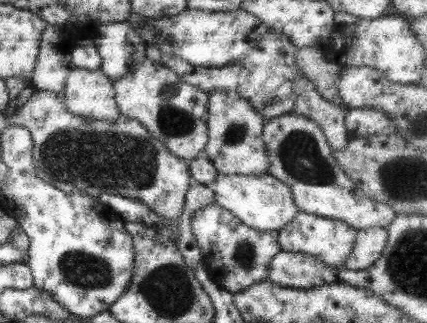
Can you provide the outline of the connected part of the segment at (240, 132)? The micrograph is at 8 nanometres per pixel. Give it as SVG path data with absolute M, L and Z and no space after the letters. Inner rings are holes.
M212 92L206 120L208 141L202 155L212 161L218 174L258 176L269 173L270 160L263 140L265 122L248 100L236 92Z

